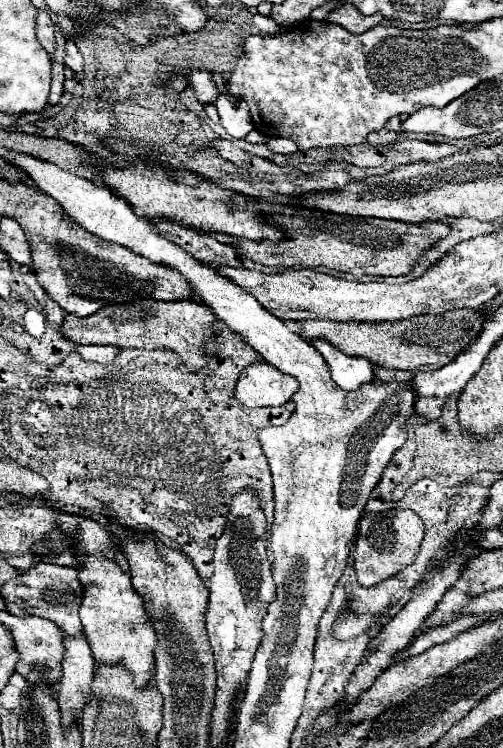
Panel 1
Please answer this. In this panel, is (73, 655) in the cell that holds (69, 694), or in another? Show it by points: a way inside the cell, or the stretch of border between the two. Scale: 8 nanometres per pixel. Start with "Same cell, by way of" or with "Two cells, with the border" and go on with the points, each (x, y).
Same cell, by way of (79, 670)

